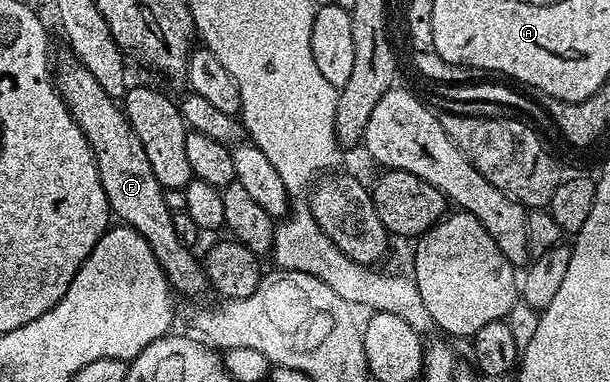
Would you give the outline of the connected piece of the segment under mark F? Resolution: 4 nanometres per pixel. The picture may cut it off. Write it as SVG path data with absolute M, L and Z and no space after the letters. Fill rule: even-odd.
M72 52L64 53L59 61L57 58L52 69L54 84L58 86L58 93L72 119L92 147L111 214L121 224L132 226L137 233L144 235L144 239L148 239L148 247L152 247L152 255L156 255L175 294L198 297L202 292L207 292L208 282L203 262L199 254L198 257L194 254L195 250L191 246L180 243L180 235L176 235L174 226L174 214L164 203L162 184L148 164L148 155L140 144L140 135L132 131L132 123L126 118L125 108L110 97L108 91L100 87L100 83L96 83L92 71L88 71L88 67L84 67L84 63L78 61Z

